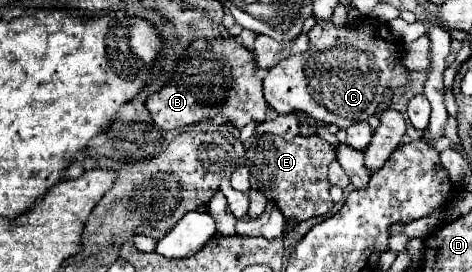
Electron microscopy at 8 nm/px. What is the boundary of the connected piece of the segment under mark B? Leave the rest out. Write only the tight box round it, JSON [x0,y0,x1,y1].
[145,37,267,131]

